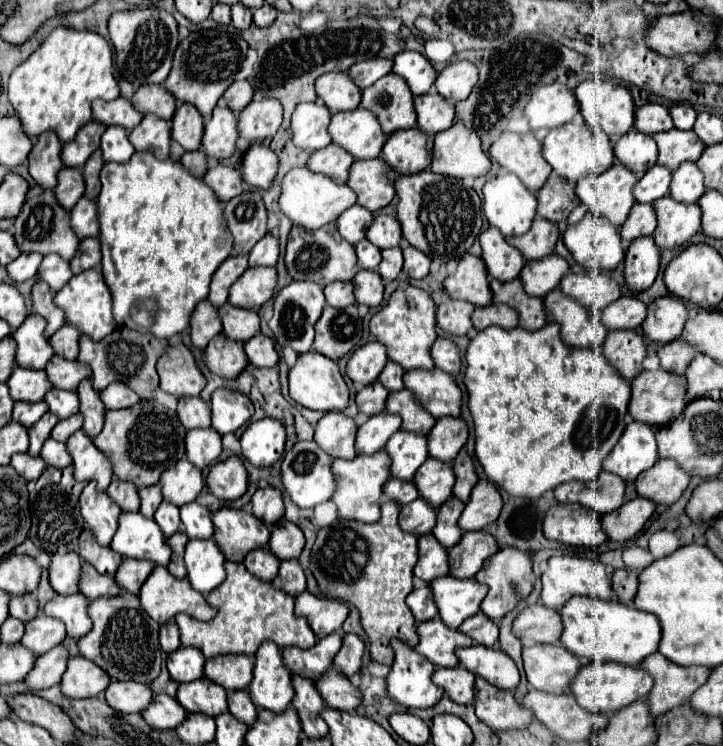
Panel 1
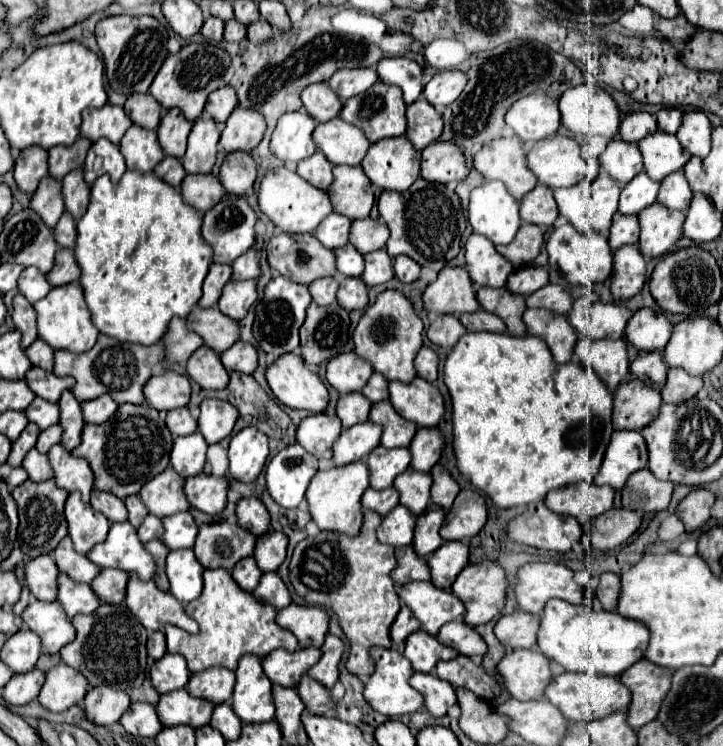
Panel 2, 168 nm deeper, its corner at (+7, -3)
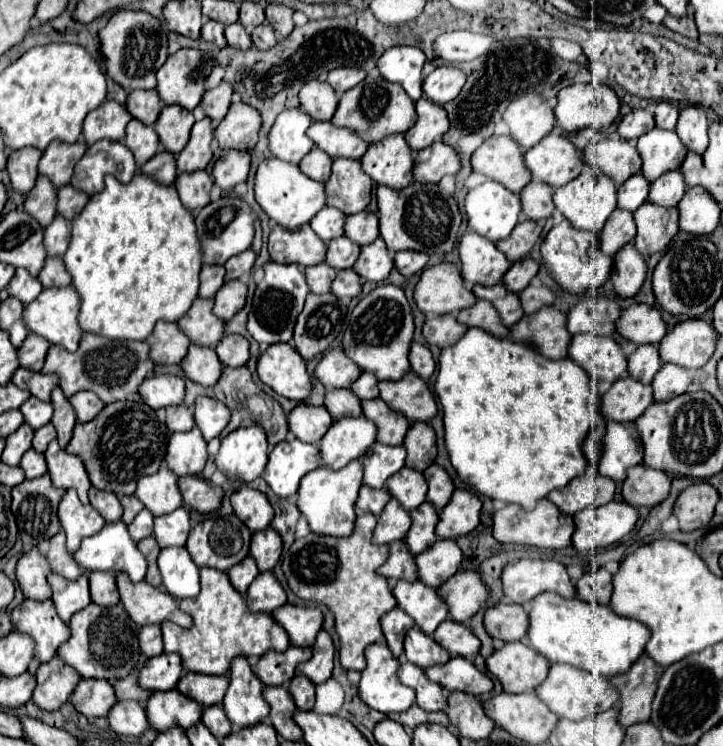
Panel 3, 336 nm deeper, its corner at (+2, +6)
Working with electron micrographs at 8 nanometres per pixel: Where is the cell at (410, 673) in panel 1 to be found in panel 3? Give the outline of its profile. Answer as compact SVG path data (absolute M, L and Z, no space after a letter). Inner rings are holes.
M372 643L366 649L366 669L362 671L362 679L360 679L360 687L358 687L360 699L368 707L372 707L376 711L382 711L382 713L408 711L416 701L416 691L412 687L406 687L406 685L400 683L398 669L400 669L400 661L392 655L388 645L386 643Z

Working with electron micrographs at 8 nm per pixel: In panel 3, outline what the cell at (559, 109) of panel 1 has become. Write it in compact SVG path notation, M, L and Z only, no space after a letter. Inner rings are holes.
M528 93L508 105L504 121L510 127L510 135L526 151L554 129L554 111L542 95Z

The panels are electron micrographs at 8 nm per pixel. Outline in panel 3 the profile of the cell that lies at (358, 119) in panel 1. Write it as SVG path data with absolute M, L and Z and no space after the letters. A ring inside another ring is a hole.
M332 121L312 123L308 127L308 137L332 159L362 159L362 155L368 149L368 145L362 141L362 137L358 137L358 133L352 133L352 129L348 127L336 127Z

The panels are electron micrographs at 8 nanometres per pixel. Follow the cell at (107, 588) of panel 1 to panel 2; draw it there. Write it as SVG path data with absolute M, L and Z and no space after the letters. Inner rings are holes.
M65 574L57 576L57 586L57 602L61 602L67 618L73 618L77 614L93 614L95 608L99 608L101 604L89 584L73 582Z

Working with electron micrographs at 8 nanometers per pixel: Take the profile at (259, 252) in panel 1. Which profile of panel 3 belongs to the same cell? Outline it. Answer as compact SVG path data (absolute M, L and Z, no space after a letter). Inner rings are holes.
M246 249L244 253L232 257L226 261L226 279L242 279L242 277L248 277L252 267L254 267L254 261L256 261L256 253L252 249Z

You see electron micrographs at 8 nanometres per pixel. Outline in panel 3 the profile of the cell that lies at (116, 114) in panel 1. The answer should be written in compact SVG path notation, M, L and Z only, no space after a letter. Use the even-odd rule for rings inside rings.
M104 101L98 109L86 115L82 137L88 145L100 139L122 141L126 137L126 125L130 123L130 119L132 115L124 105L120 105L118 101Z

